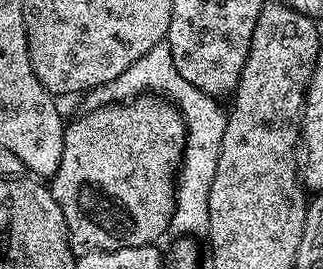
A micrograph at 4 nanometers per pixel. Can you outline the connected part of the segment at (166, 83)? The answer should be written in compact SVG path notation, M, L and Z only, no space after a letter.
M162 41L154 48L150 48L150 52L146 52L146 56L138 56L138 60L134 60L134 64L130 64L130 68L126 68L126 72L122 72L122 76L114 76L114 80L110 80L104 86L98 86L95 90L87 91L83 98L86 104L85 107L88 110L96 110L99 106L110 106L114 102L131 100L143 95L145 92L155 92L157 95L166 97L167 101L175 106L183 116L186 133L184 157L181 159L181 166L176 178L176 204L175 212L172 214L171 229L173 231L176 230L178 232L177 235L180 236L196 236L196 233L199 231L200 233L205 231L209 224L210 187L214 180L214 174L217 172L218 156L221 154L227 115L223 112L223 109L220 110L220 104L217 102L217 99L181 81L178 76L178 70L174 66L174 56L170 56L170 48L167 41Z

